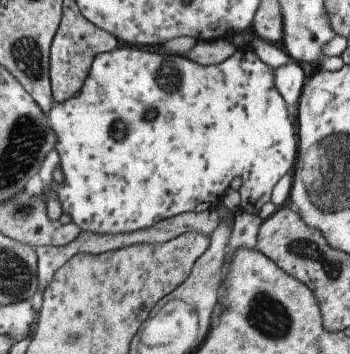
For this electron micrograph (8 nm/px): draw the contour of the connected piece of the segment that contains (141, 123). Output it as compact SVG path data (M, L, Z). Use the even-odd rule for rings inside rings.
M120 46L111 52L101 53L94 58L89 74L76 96L65 102L52 100L52 108L48 112L50 128L56 134L56 148L60 158L60 168L64 174L62 185L55 184L54 192L60 200L62 213L69 214L72 222L78 224L83 232L95 234L122 234L134 232L142 228L149 228L161 220L186 212L205 212L218 209L222 205L222 198L226 189L234 178L242 178L240 196L242 206L252 206L256 209L271 202L271 194L278 180L292 170L296 161L296 133L294 123L290 119L288 106L274 86L274 68L264 64L250 47L238 48L235 54L215 66L200 66L187 57L166 56L158 52L150 52L144 48Z

